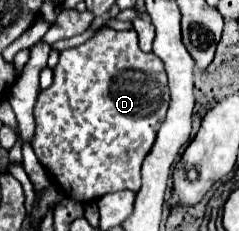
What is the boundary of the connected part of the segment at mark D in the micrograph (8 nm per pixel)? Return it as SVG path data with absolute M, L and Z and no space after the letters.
M102 26L82 46L60 52L60 60L54 68L54 82L50 88L40 90L34 106L36 132L32 148L40 164L52 174L52 180L56 180L62 192L72 200L94 202L108 192L136 192L140 188L140 166L154 144L158 126L164 122L168 104L170 88L162 60L138 48L136 30L120 32Z

